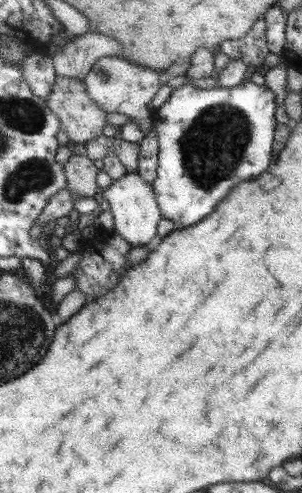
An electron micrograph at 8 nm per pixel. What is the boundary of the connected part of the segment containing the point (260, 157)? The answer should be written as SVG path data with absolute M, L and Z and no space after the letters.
M181 81L175 83L175 87L169 99L164 102L160 108L153 111L152 126L158 132L159 137L159 157L158 157L158 169L156 172L153 186L156 188L157 198L161 207L164 218L172 220L178 227L193 226L196 222L203 221L205 217L213 212L216 205L219 205L221 200L228 196L229 189L235 186L239 186L242 182L247 180L255 180L261 172L265 172L269 168L269 164L272 166L273 154L275 154L273 144L273 134L276 134L275 130L275 93L267 89L266 85L257 86L251 81L243 82L239 86L234 88L216 87L209 90L201 90L201 88L195 88L195 86L189 83L182 83Z

